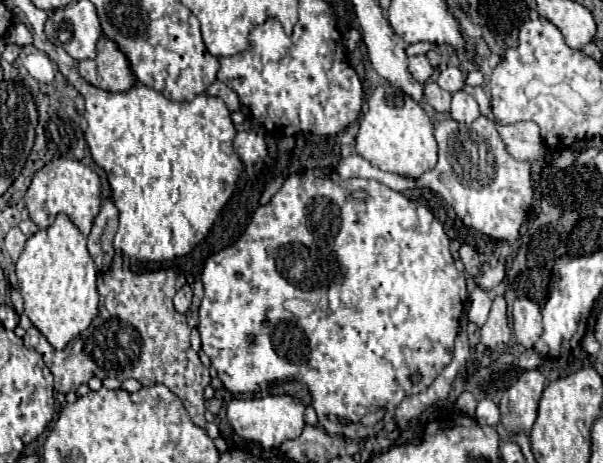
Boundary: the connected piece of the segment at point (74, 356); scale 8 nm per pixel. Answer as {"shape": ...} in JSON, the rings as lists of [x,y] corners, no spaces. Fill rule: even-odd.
{"shape":[[[116,253],[114,266],[106,274],[98,274],[100,312],[92,320],[92,356],[84,352],[84,336],[76,342],[72,340],[64,350],[54,350],[48,340],[34,330],[34,326],[24,338],[26,346],[34,346],[34,350],[42,354],[44,364],[54,374],[54,388],[62,394],[78,390],[78,386],[86,384],[92,376],[100,380],[106,376],[118,380],[136,378],[144,386],[164,384],[182,400],[192,422],[204,426],[206,408],[202,406],[202,392],[210,384],[210,374],[198,354],[190,348],[190,326],[186,316],[178,314],[172,306],[172,298],[176,294],[176,273],[172,269],[160,269],[134,274],[124,272],[122,265],[122,256]]]}

